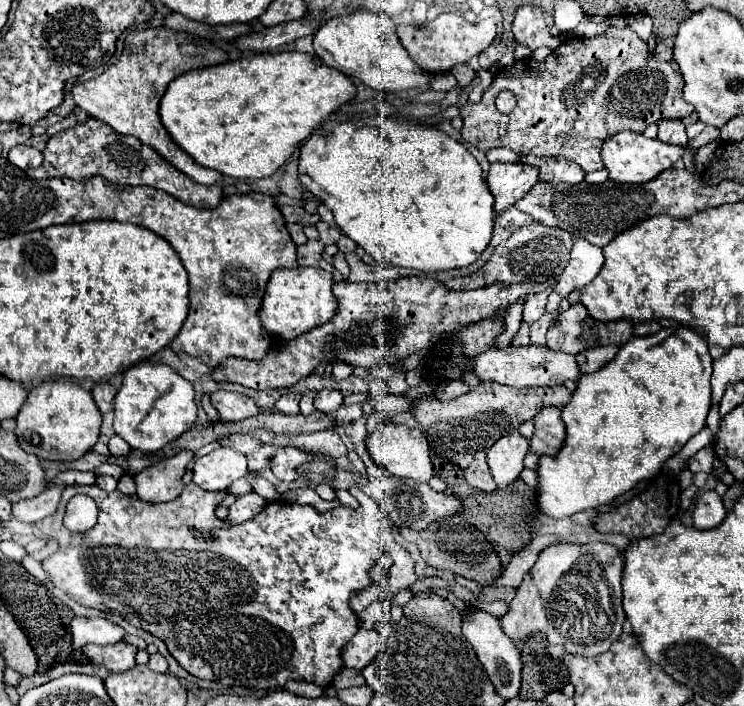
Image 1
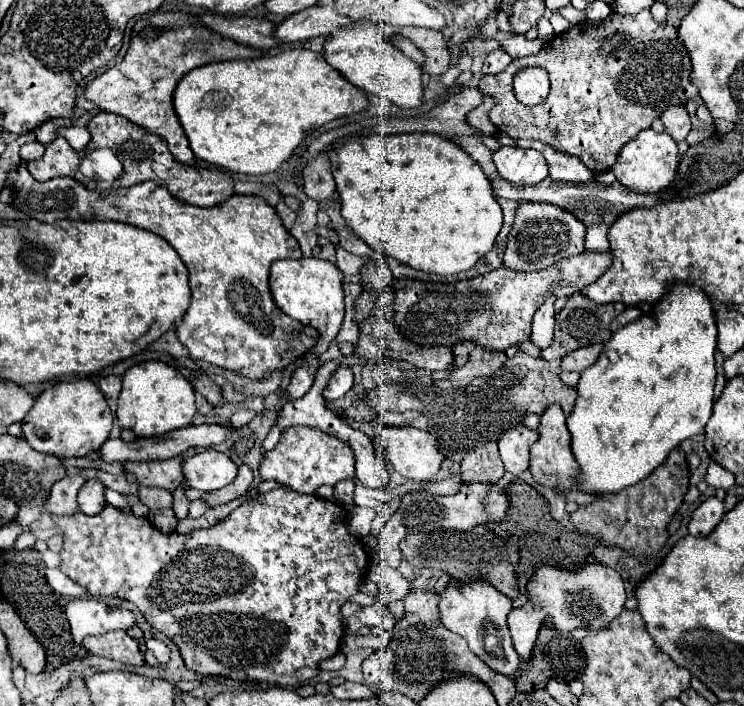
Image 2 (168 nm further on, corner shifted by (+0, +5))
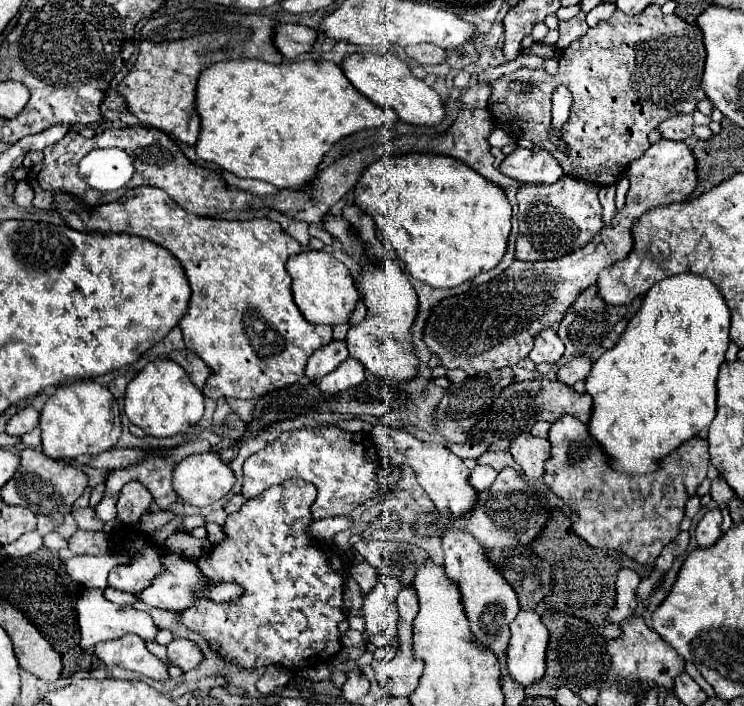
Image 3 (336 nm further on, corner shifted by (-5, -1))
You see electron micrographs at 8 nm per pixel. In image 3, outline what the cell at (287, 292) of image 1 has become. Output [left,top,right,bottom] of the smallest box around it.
[286,251,360,323]

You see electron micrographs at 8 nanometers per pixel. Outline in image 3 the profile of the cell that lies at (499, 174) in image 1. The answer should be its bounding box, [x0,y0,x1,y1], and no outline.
[500,147,564,183]

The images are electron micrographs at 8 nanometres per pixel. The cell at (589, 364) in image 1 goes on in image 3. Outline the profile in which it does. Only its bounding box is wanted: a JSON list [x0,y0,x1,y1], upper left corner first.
[556,357,592,385]

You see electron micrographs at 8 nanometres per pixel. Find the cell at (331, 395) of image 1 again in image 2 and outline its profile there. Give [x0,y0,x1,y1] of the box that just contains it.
[323,367,353,401]

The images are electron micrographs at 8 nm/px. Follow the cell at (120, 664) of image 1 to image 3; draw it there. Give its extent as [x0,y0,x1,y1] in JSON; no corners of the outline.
[94,635,170,681]

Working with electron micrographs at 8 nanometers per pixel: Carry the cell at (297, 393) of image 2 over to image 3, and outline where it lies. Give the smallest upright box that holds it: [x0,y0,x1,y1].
[306,341,348,381]

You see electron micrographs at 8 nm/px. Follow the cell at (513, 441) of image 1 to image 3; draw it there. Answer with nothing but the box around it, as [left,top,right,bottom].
[510,433,550,479]

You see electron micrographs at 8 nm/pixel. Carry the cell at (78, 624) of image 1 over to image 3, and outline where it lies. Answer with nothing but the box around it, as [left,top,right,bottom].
[78,589,158,649]

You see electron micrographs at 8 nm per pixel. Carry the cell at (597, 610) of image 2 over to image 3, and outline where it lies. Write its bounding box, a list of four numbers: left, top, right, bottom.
[508,610,547,685]

